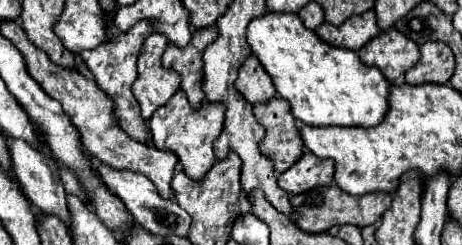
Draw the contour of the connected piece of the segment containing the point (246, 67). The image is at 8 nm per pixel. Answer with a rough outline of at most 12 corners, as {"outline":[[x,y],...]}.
{"outline":[[255,55],[239,67],[235,87],[249,103],[277,95]]}

